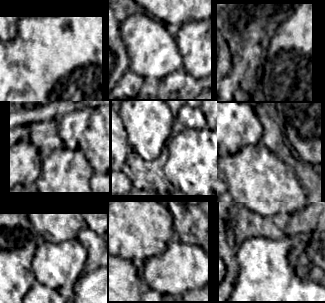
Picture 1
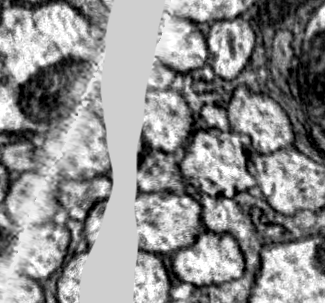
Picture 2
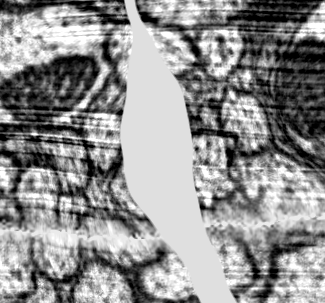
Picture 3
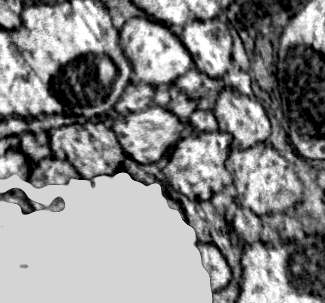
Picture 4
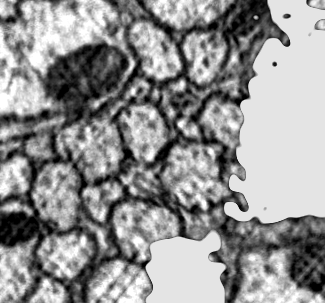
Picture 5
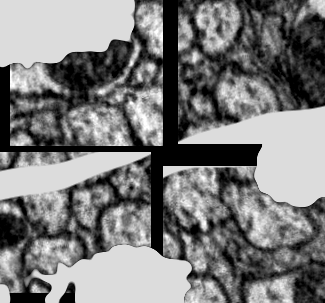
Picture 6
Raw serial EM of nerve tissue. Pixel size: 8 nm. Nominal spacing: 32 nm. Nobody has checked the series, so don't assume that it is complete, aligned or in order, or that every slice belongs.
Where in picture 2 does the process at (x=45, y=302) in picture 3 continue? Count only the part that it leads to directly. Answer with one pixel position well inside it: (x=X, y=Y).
(x=28, y=297)

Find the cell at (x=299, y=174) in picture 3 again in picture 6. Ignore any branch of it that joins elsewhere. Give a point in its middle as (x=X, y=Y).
(x=267, y=215)

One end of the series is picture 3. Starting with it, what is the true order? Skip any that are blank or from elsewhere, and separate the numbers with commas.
3, 2, 6, 5, 4, 1

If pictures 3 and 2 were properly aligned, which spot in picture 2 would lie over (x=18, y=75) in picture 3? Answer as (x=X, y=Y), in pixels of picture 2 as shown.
(x=30, y=77)

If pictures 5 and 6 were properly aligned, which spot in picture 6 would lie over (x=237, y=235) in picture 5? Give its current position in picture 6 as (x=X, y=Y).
(x=238, y=261)

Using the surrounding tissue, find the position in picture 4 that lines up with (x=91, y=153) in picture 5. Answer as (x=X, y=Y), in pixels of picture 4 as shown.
(x=88, y=155)

